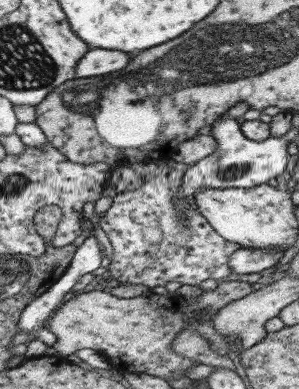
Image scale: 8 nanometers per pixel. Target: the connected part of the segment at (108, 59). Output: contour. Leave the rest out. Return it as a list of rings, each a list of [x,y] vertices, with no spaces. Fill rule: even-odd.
[[[92,49],[74,66],[74,80],[84,80],[85,77],[94,77],[118,71],[128,64],[131,55],[114,51],[114,49]]]

